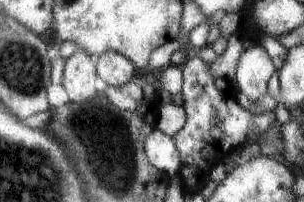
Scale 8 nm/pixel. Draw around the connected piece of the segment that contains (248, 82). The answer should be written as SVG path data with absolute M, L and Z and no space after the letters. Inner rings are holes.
M254 43L240 56L233 86L254 103L268 94L268 82L276 71L267 51Z

